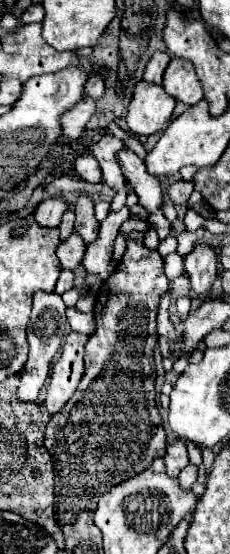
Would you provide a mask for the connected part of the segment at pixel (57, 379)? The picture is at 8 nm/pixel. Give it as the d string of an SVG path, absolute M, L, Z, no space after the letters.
M67 332L65 334L65 346L59 356L59 360L53 364L53 370L49 374L49 386L47 386L47 398L45 408L53 416L61 410L61 406L73 396L77 390L77 384L83 376L83 354L85 354L85 342L87 336L81 332Z

